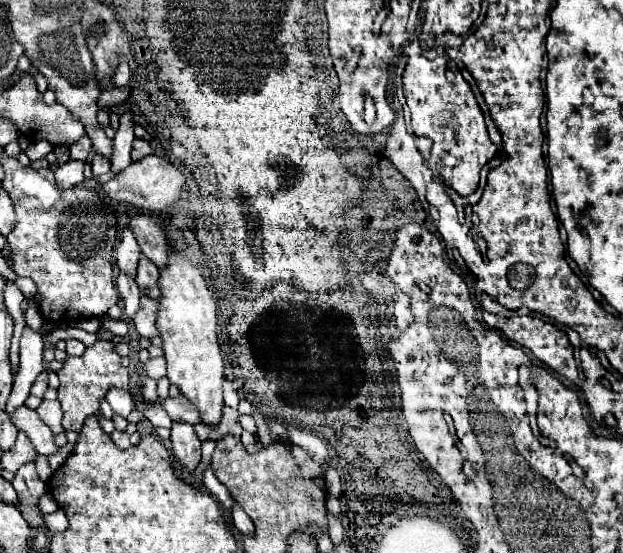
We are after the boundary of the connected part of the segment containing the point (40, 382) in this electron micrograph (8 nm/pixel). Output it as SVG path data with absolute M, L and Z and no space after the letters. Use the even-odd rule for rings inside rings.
M41 371L41 373L37 375L33 387L31 387L31 395L35 395L35 397L43 397L45 391L47 391L47 373Z

